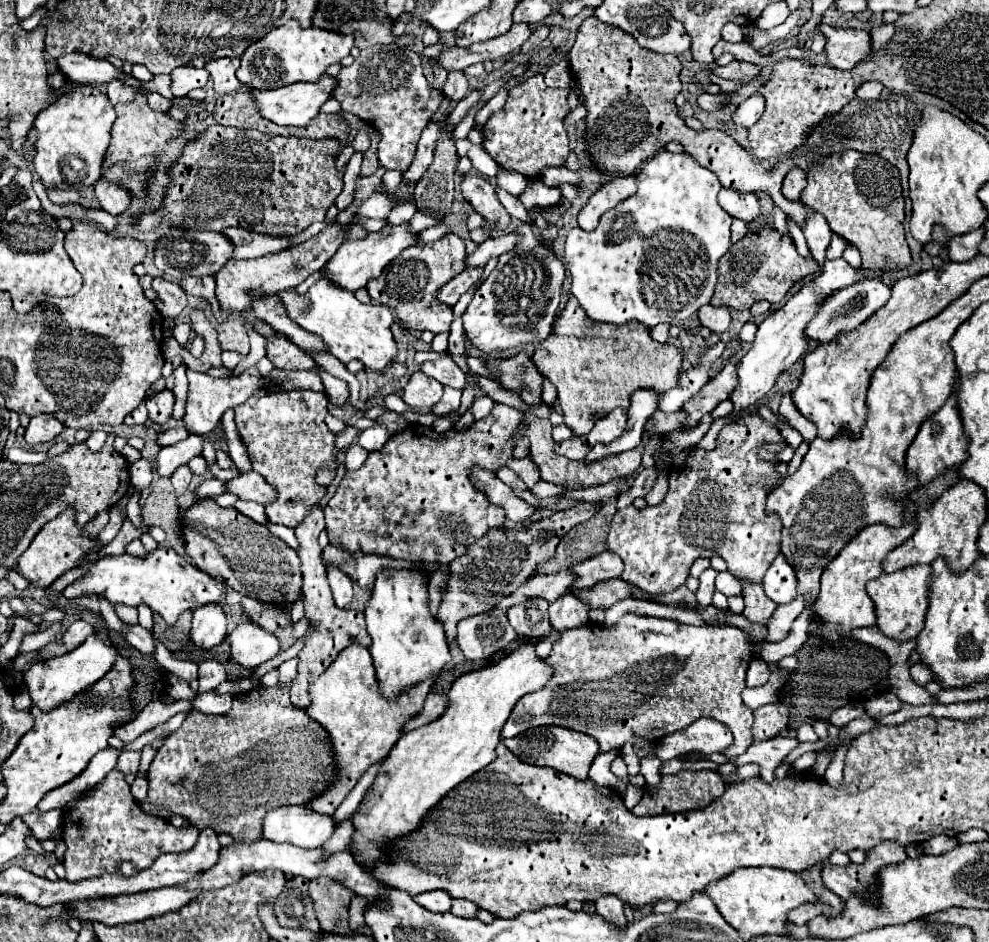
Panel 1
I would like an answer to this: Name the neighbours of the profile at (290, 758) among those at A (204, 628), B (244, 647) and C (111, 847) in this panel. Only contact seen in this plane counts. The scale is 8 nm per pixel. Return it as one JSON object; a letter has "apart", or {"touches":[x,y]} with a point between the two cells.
{"A":"apart","B":"apart","C":{"touches":[150,813]}}

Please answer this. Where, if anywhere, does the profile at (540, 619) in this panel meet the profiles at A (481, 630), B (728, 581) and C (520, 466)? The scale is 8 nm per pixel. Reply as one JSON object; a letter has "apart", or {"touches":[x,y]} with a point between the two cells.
{"A":{"touches":[511,625]},"B":"apart","C":"apart"}

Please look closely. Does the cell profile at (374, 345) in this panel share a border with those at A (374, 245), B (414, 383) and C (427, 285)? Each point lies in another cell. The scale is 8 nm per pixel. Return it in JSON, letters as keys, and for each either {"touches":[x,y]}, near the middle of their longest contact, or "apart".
{"A":{"touches":[317,282]},"B":"apart","C":{"touches":[388,307]}}

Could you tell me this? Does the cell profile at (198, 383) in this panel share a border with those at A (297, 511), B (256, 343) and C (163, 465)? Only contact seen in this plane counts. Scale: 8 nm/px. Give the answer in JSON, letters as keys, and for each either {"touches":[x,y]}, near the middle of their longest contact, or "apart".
{"A":{"touches":[249,397]},"B":{"touches":[243,369]},"C":{"touches":[196,434]}}

